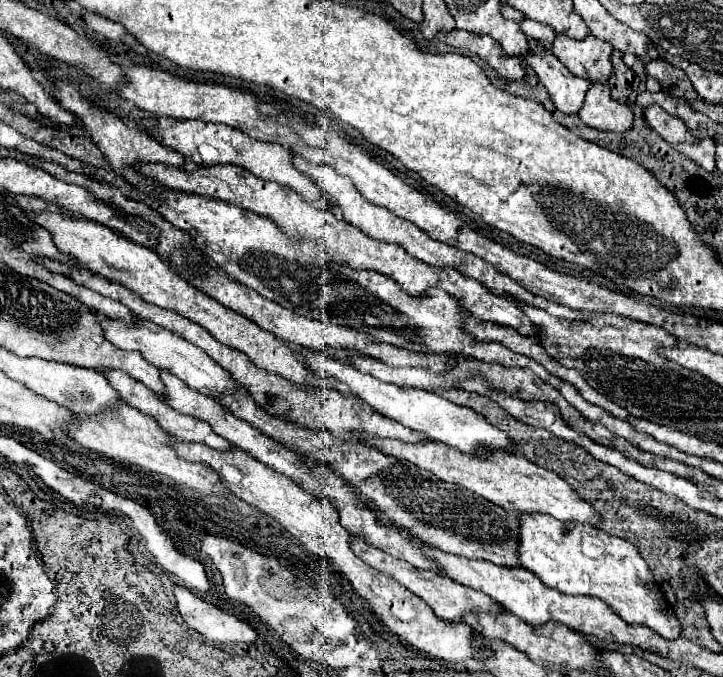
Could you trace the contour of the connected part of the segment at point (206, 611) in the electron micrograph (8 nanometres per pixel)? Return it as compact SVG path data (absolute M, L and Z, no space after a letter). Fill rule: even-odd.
M175 586L177 608L183 620L201 636L213 642L255 642L255 630L241 618L223 612L189 592L185 586Z

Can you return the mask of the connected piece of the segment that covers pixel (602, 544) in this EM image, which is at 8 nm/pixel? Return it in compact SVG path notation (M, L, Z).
M519 514L517 534L519 564L533 570L547 586L565 594L585 594L601 598L613 612L621 614L629 624L649 626L663 638L679 638L681 622L653 574L645 566L639 550L617 536L609 536L591 524L561 522L549 514Z

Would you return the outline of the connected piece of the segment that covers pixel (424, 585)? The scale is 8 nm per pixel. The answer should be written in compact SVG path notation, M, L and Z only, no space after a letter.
M353 536L351 548L353 548L353 552L355 552L365 564L373 566L375 570L379 570L379 572L383 572L383 574L389 574L389 576L397 578L405 588L409 588L409 590L415 592L419 598L423 598L423 600L431 606L431 610L435 612L435 616L441 618L441 620L457 622L457 620L461 620L461 618L463 618L467 612L471 612L471 610L481 610L481 612L489 612L489 614L501 612L501 606L497 606L497 602L493 602L487 594L481 594L479 590L469 590L467 586L461 586L461 584L457 584L457 582L453 582L453 580L449 580L449 578L445 578L445 576L441 576L441 574L435 574L435 572L431 572L431 570L421 570L421 568L411 566L411 564L405 562L405 560L393 558L391 554L385 554L383 550L369 546L369 544L365 542L365 538L355 538L355 536Z

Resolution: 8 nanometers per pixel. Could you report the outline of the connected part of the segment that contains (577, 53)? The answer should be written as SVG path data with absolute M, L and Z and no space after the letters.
M563 34L555 38L553 54L569 68L569 72L579 74L587 80L607 82L611 74L611 52L613 46L595 36L585 36L583 40L565 38Z

